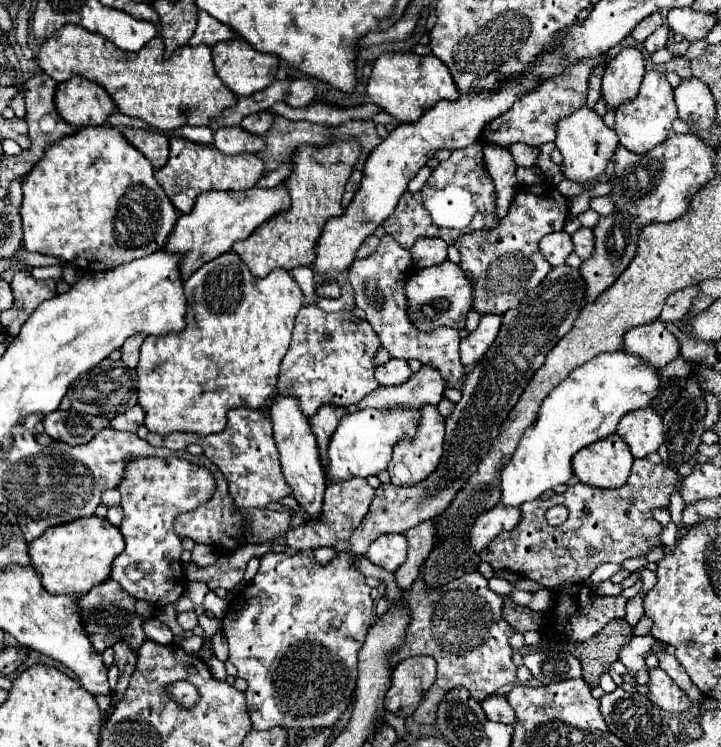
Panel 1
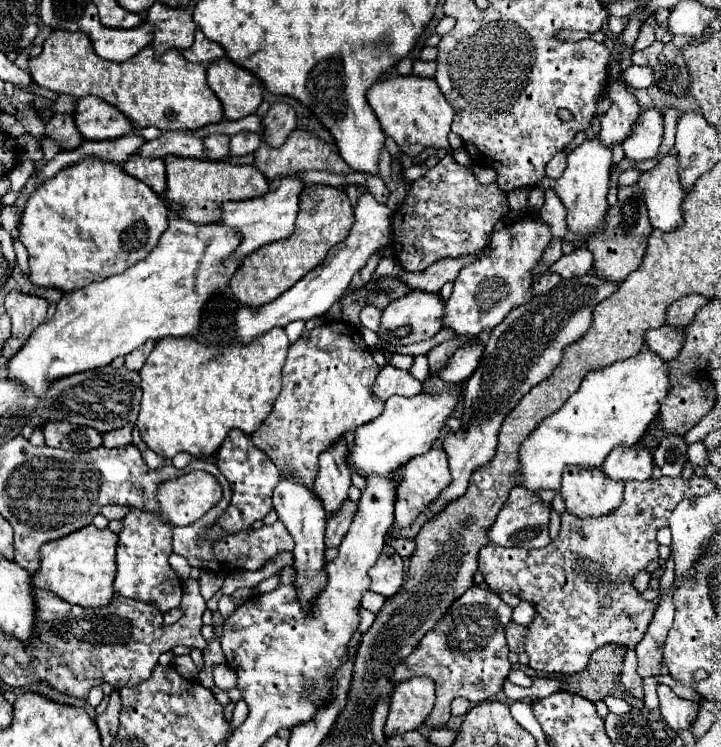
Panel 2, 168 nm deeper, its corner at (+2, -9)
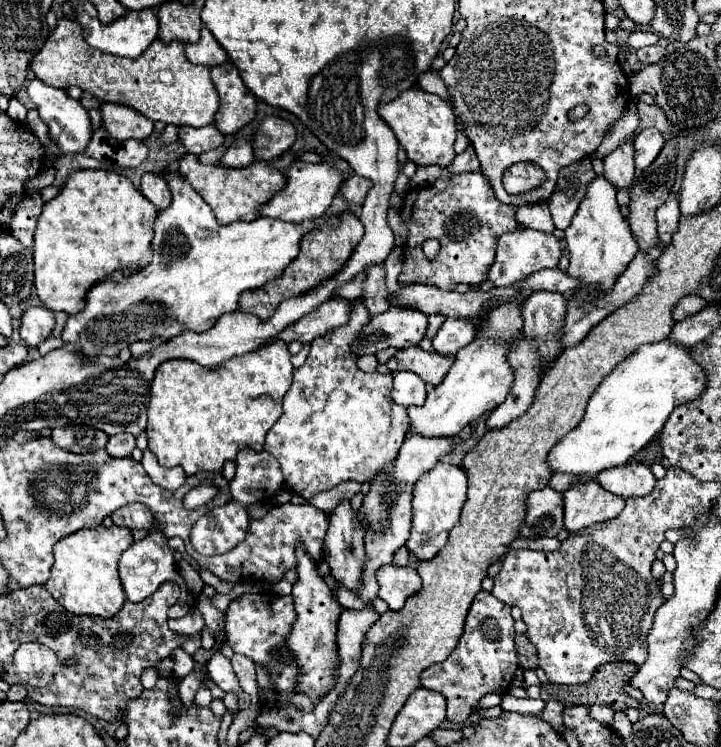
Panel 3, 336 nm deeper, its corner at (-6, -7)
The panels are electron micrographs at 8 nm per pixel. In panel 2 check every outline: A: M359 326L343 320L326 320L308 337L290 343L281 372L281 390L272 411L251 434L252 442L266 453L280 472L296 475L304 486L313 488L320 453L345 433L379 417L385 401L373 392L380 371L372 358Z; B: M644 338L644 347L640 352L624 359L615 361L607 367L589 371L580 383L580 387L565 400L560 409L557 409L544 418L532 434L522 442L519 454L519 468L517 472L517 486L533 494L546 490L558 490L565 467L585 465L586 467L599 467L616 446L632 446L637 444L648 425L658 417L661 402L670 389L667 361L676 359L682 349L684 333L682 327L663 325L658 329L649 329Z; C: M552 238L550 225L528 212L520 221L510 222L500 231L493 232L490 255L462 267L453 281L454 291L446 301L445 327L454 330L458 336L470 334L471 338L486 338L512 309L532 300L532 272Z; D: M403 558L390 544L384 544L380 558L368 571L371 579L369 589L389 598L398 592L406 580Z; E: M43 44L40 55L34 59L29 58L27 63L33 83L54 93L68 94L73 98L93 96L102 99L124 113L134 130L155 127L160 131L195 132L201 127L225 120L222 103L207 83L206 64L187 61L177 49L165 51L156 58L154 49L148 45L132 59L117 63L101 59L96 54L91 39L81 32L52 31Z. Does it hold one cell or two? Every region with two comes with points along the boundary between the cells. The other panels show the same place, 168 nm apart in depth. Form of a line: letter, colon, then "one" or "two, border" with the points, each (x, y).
A: one
B: two, border (644, 347), (650, 349), (666, 362)
C: one
D: one
E: one

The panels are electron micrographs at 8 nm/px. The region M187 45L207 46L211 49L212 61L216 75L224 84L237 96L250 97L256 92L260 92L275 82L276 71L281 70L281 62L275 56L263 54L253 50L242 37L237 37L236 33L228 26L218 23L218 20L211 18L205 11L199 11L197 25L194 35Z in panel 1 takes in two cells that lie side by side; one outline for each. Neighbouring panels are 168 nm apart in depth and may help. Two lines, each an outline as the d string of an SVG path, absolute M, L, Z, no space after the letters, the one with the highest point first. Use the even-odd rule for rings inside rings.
M199 11L194 35L187 45L203 45L211 49L218 42L230 41L234 37L237 37L236 33L228 26L218 23L218 20L211 18L207 12Z
M234 37L233 40L218 42L211 48L212 61L216 75L237 96L250 97L260 92L275 82L276 71L281 70L281 62L275 56L263 54L253 50L242 37Z

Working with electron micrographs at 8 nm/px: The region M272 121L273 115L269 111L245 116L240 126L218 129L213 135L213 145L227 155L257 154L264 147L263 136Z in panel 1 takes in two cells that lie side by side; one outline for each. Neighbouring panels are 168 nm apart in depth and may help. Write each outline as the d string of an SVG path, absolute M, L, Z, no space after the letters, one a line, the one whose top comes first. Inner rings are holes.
M262 111L262 113L254 113L245 116L240 123L241 128L254 134L256 136L264 136L269 130L273 121L273 115L269 111Z
M241 126L222 127L213 136L215 148L227 155L257 154L264 147L263 136L250 134Z

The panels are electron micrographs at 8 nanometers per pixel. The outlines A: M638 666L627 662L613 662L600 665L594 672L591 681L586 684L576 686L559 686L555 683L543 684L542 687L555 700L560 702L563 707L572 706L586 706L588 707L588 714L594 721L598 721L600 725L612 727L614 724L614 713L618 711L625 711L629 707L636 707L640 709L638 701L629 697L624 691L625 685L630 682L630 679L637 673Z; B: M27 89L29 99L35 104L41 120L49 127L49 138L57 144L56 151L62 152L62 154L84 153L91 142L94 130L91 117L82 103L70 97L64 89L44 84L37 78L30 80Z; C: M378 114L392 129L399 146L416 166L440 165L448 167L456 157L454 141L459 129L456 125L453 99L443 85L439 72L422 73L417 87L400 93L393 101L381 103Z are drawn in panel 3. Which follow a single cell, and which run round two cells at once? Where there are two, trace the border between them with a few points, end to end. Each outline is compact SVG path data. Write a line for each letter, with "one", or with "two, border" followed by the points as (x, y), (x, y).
A: two, border (588, 708), (594, 704), (601, 704), (608, 706), (614, 712)
B: one
C: two, border (418, 86), (441, 96), (453, 109)

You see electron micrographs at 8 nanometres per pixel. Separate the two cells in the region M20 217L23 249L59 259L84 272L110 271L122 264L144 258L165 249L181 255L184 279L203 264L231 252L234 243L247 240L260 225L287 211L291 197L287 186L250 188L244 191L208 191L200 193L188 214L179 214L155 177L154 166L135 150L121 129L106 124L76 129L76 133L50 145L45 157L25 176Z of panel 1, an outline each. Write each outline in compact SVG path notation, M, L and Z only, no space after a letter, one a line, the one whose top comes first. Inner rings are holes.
M107 123L76 129L75 134L50 145L42 161L25 176L22 192L22 248L57 258L84 272L110 271L165 249L180 215L156 181L154 166L123 138L121 129Z
M287 186L250 188L244 191L208 191L200 193L194 208L188 214L180 214L165 250L181 255L181 271L184 279L190 278L203 264L231 252L234 243L247 240L260 225L287 211L291 197Z

